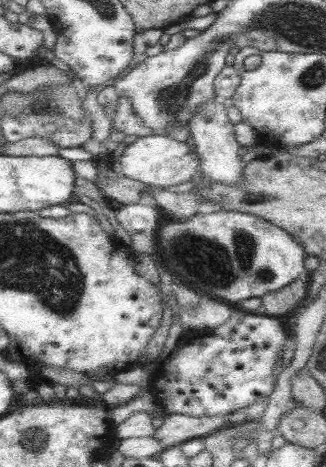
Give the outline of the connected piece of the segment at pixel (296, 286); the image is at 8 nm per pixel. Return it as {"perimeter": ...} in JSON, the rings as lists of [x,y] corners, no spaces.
{"perimeter":[[[296,279],[284,288],[262,295],[260,300],[264,308],[264,315],[275,317],[294,312],[306,296],[306,291],[307,288],[302,284],[302,280]]]}

